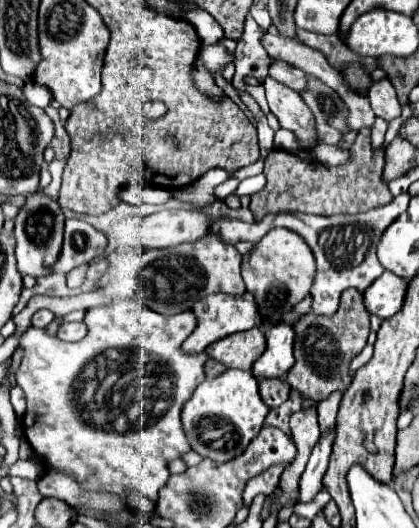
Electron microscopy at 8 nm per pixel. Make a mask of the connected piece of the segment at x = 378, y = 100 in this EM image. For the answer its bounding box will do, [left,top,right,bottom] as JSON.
[369,79,401,121]

